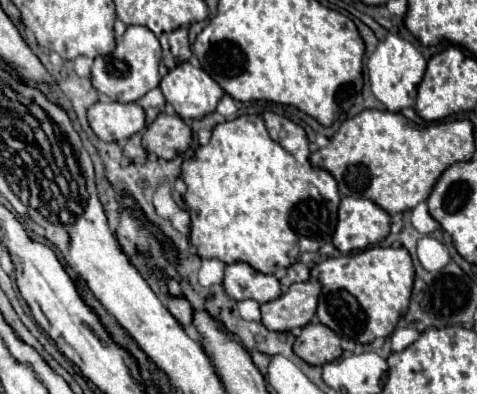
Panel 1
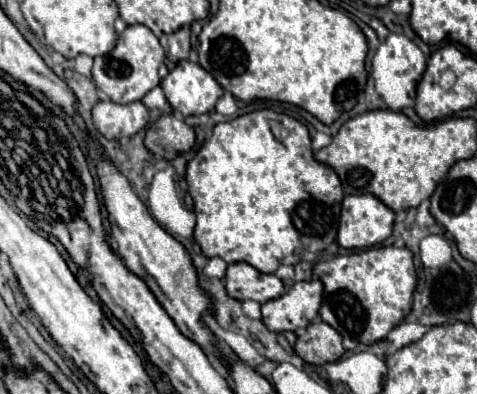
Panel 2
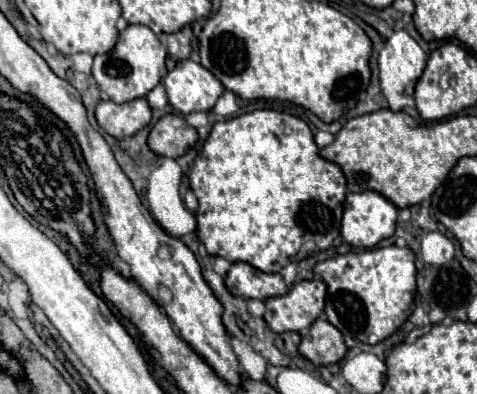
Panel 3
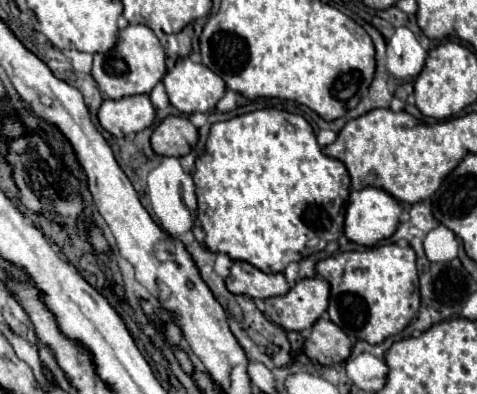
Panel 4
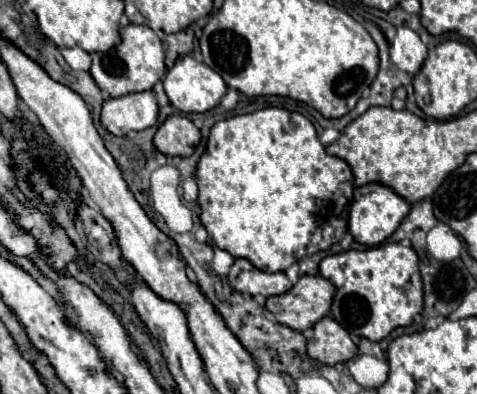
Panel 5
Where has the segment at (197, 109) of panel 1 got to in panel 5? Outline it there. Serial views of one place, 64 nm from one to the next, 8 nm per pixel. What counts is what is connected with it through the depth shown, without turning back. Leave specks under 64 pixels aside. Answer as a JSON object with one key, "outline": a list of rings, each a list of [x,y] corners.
{"outline":[[[180,56],[172,70],[164,78],[164,90],[170,98],[170,104],[180,112],[206,112],[220,104],[220,98],[226,94],[228,86],[218,72],[208,68],[204,62],[196,62],[192,56]]]}

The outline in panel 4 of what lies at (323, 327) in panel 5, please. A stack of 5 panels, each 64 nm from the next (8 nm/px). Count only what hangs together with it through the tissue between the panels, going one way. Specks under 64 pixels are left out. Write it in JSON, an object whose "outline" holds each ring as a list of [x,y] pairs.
{"outline":[[[328,318],[316,320],[310,336],[304,340],[306,356],[324,366],[344,362],[350,356],[350,350],[352,350],[352,344],[348,336]]]}

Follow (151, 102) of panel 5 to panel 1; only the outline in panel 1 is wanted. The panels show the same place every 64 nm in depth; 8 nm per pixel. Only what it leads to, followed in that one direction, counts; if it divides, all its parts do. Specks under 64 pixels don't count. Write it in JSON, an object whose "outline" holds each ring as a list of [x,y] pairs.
{"outline":[[[96,102],[88,108],[88,122],[94,134],[104,142],[130,138],[146,126],[144,110],[138,104],[120,102]]]}

